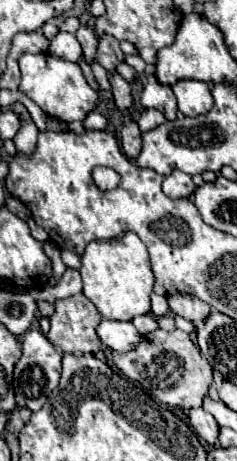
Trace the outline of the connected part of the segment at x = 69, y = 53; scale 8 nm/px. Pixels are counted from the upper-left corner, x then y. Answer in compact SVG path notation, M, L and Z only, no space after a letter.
M60 31L50 43L50 55L64 59L64 61L80 61L82 59L82 47L72 33Z

